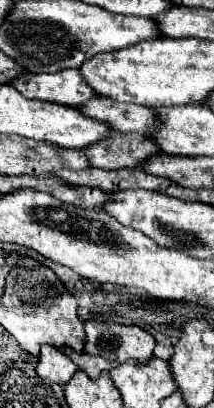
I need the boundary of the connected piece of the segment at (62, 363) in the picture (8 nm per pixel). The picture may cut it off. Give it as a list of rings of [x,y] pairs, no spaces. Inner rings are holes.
[[[42,346],[40,350],[40,358],[38,358],[38,376],[46,378],[46,380],[54,380],[56,384],[66,384],[74,372],[78,370],[78,366],[60,350],[54,346]]]

